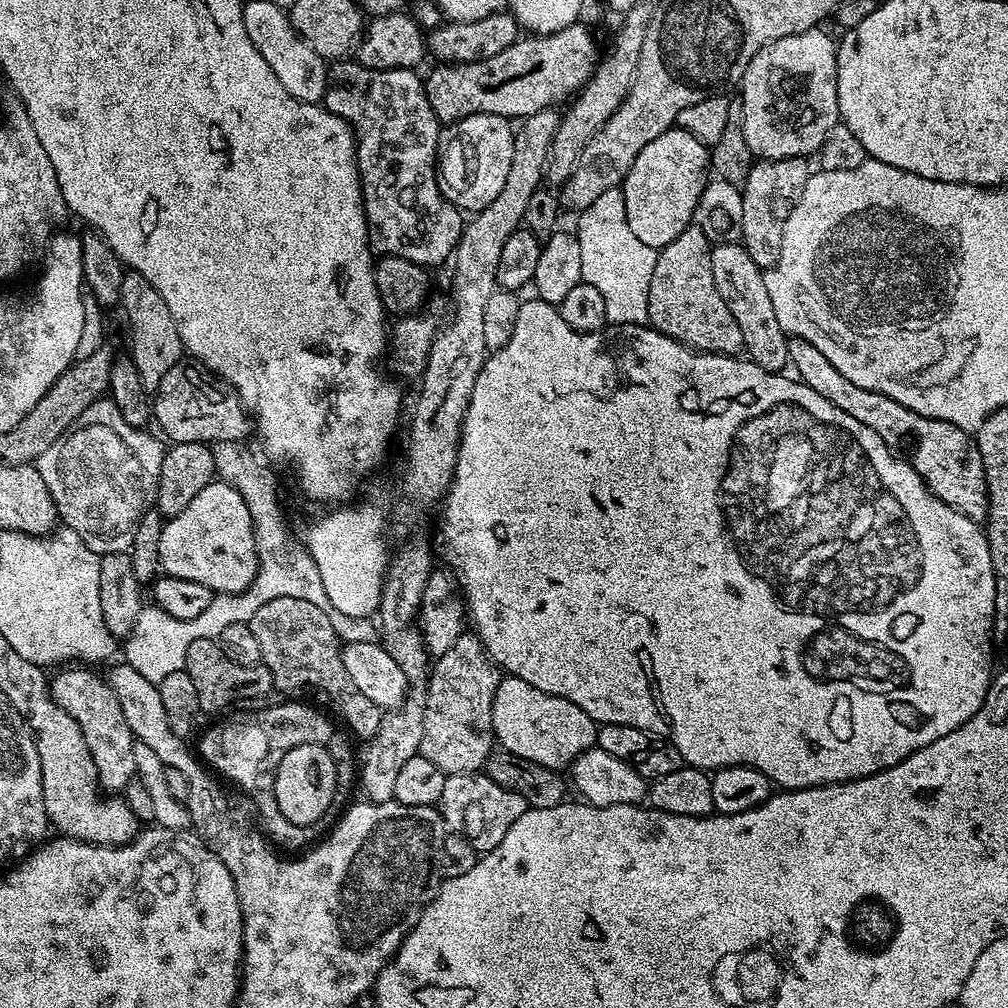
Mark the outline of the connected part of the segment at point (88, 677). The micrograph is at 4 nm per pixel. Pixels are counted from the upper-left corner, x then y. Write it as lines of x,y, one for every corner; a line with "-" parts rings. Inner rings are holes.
68,666
65,668
68,668
65,672
60,672
56,677
54,675
51,677
52,696
58,702
58,706
62,706
62,710
66,710
66,714
70,714
70,718
74,718
74,722
78,722
100,777
101,789
112,794
119,793
136,776
134,746
137,741
132,735
130,726
120,709
118,698
114,694
114,690
109,686
107,679
103,675
99,676
96,672
90,672
86,669
89,667
86,666

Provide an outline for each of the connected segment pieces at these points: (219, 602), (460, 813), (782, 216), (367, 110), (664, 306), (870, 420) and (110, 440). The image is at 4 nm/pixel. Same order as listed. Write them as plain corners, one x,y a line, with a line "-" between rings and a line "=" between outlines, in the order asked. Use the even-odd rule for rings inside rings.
217,593
213,595
210,605
206,606
206,610
202,614
198,614
198,617
190,620
176,619
173,615
166,614
155,604
147,605
139,612
131,634
125,637
125,661
132,668
138,670
147,681
159,685
159,682
167,675
184,670
186,651
192,640
202,637
217,639
222,630
226,630
226,627
238,623
249,624
254,620
254,614
242,614
239,617
226,614
226,610
231,609
238,597
239,593
=
483,771
447,777
438,807
445,825
453,833
460,833
468,839
477,854
493,852
498,842
506,838
506,830
510,830
510,826
514,826
514,822
518,822
518,818
522,818
522,814
529,809
522,794
514,794
514,790
498,786
498,782
485,776
=
803,156
785,160
757,159
744,179
740,235
750,258
754,258
762,269
773,268
778,262
778,254
782,254
782,230
786,226
786,218
790,218
790,210
794,210
798,198
802,198
802,190
806,190
810,175
808,163
=
341,58
328,68
328,84
324,87
323,107
332,112
335,116
341,116
352,128
352,134
356,137
356,169
360,171
360,193
364,199
364,217
368,227
368,243
376,254
385,256
397,256
406,258
406,262
419,264
425,270
433,270
440,263
453,259
456,243
464,233
466,216
461,209
454,207
450,201
442,194
440,181
438,179
438,145
440,143
440,133
442,125
434,114
428,98
428,90
423,79
416,77
417,73
410,68
395,68
394,70
374,70
361,64
357,64
355,59
=
692,222
672,242
657,251
654,274
650,278
648,324
654,330
674,338
685,348
697,352
713,352
715,356
736,356
744,347
742,330
738,330
734,314
730,314
726,302
722,302
722,294
718,294
718,286
714,286
714,269
710,267
713,247
714,244
708,240
699,225
=
795,338
788,341
788,362
794,369
800,383
810,386
826,402
838,406
850,418
862,422
862,426
870,426
884,445
897,456
903,458
912,469
924,480
925,486
942,502
956,508
966,518
977,522
988,519
988,487
986,474
982,466
982,454
978,450
975,439
958,426
941,420
931,420
890,398
881,392
862,390
850,382
850,378
838,374
830,362
826,362
826,354
818,350
818,346
810,346
810,342
=
101,398
95,400
86,410
82,410
82,414
78,414
75,422
54,441
50,446
50,450
46,450
40,455
39,460
35,461
36,469
42,474
42,482
46,482
46,490
50,490
50,498
56,507
57,517
63,523
65,520
68,523
65,525
71,531
76,532
84,545
99,557
111,552
128,552
134,542
134,534
138,534
138,522
156,503
156,487
158,486
158,478
162,474
162,458
166,451
165,441
159,435
156,436
151,436
148,430
141,430
130,426
130,422
126,422
122,418
122,414
118,414
118,406
114,406
111,398

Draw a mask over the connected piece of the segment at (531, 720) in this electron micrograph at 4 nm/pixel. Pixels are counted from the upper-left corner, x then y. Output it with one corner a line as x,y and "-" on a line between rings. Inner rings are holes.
505,675
494,694
492,730
499,747
547,768
567,769
576,757
595,745
597,727
586,710
574,706
574,702
546,694
517,676

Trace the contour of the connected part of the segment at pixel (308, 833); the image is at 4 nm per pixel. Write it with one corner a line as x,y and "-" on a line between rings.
302,702
301,704
276,704
273,708
244,712
233,720
224,720
221,724
214,725
200,740
199,755
203,763
215,769
225,781
233,780
256,803
256,808
260,811
265,826
268,827
267,835
273,841
276,839
277,845
285,844
288,848
303,849
317,839
317,825
298,826
290,822
286,814
278,810
278,798
274,798
274,778
278,774
278,766
282,758
288,753
284,748
284,732
292,732
292,718
308,716
309,707
307,703

